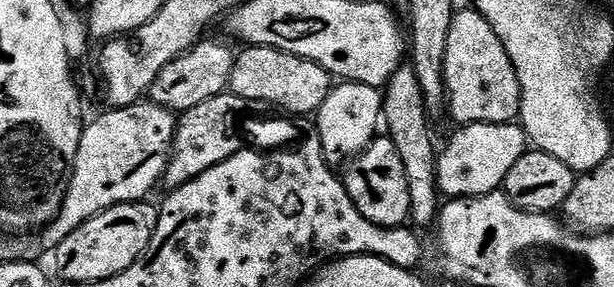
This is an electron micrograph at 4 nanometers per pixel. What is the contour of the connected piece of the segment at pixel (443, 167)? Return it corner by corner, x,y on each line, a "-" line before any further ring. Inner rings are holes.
518,122
514,123
468,123
458,128
459,132
452,137
447,143
447,148
440,150
437,155
437,178
439,180
439,190
447,197
474,197
477,195
490,195
498,192
502,188
503,183
509,177
509,169
513,169
513,165
517,165
517,161
521,161
521,157
527,154
529,150
529,140
526,131

